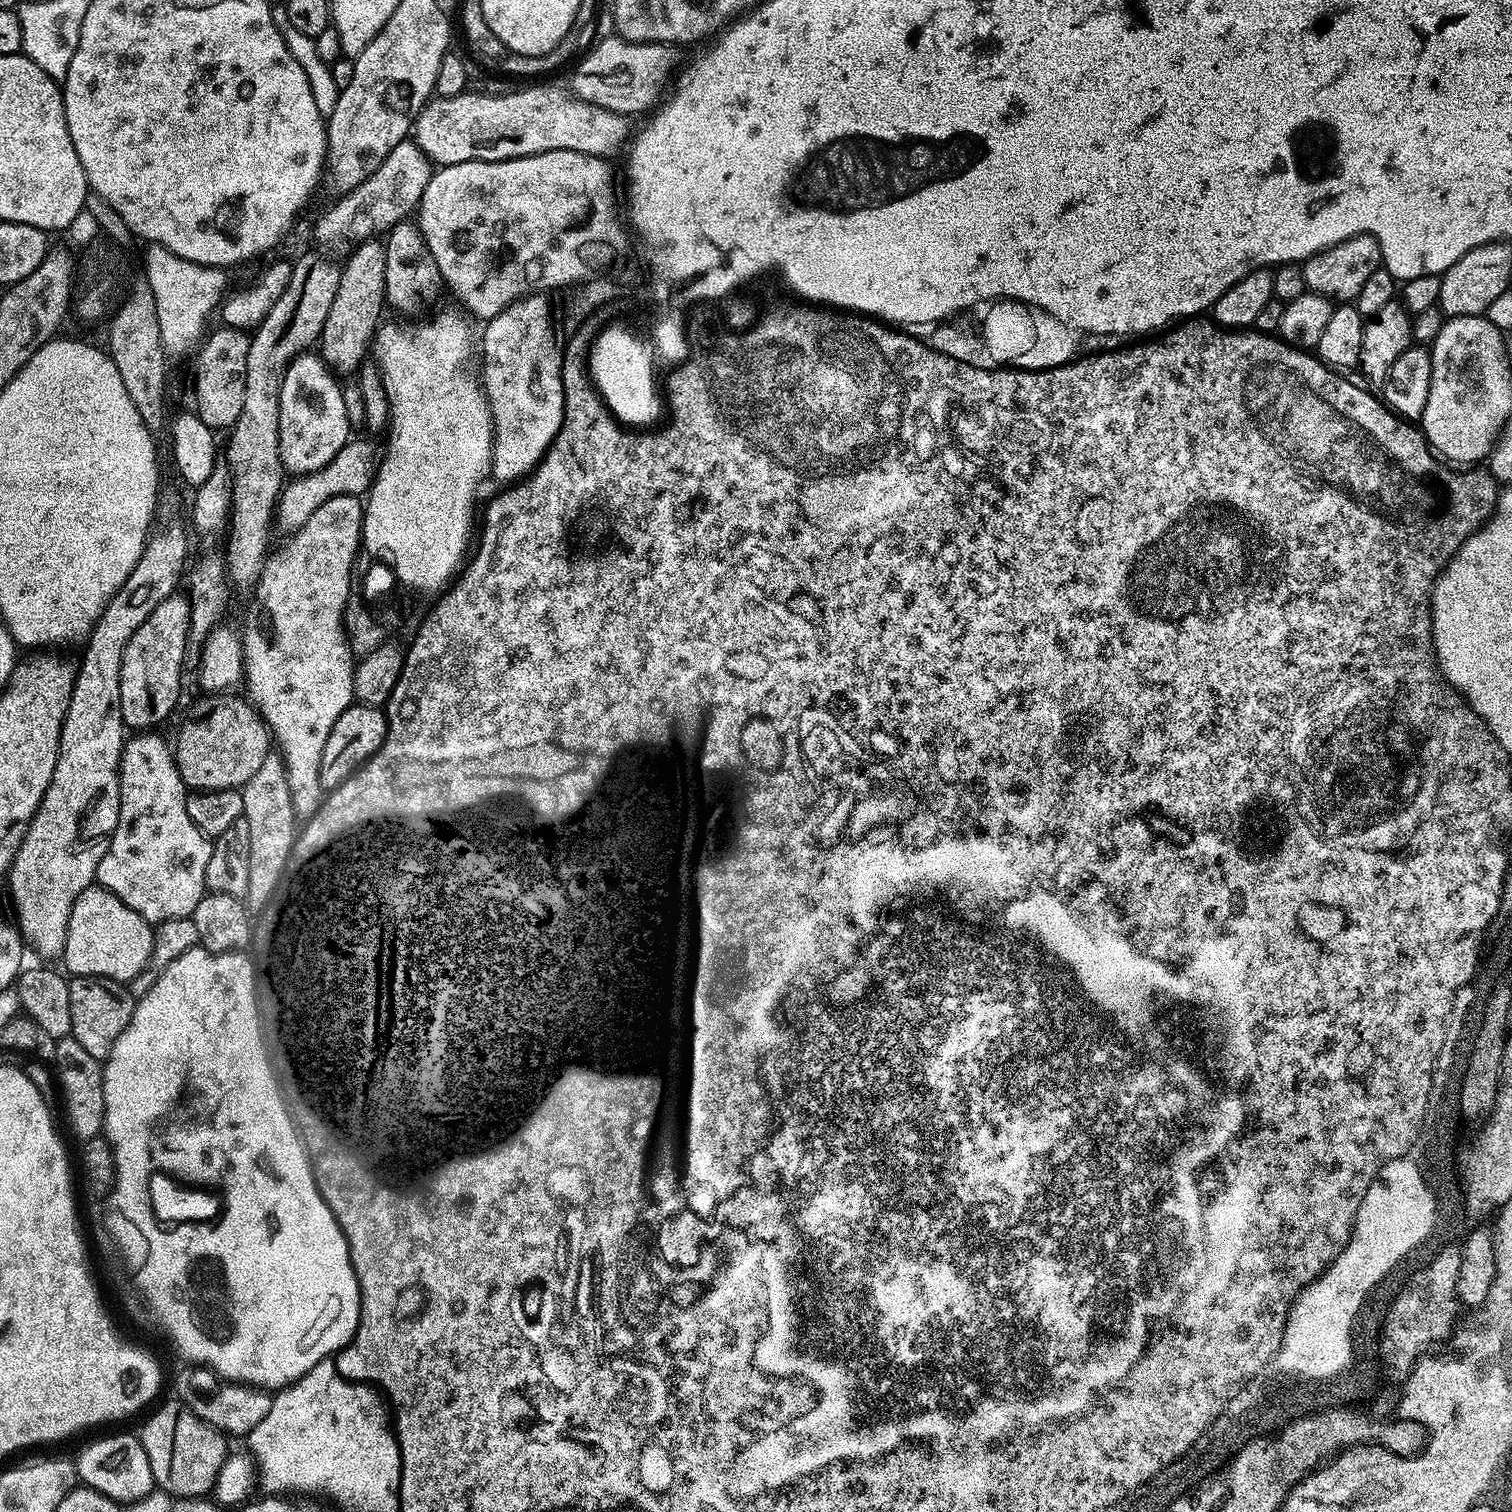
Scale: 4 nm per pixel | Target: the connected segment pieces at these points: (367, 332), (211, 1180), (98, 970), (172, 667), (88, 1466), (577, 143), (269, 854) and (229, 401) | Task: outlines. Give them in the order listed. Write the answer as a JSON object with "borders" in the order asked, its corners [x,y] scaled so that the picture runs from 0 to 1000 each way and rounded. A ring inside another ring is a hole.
{"borders":[[[[250,156],[241,159],[231,167],[226,177],[224,192],[218,202],[214,221],[211,224],[212,235],[219,243],[229,246],[237,244],[241,239],[242,231],[252,214],[253,205],[255,204],[255,165],[255,159]]],[[[116,762],[116,765],[111,765],[111,767],[114,767],[114,770],[108,773],[109,776],[100,776],[98,780],[98,792],[104,807],[107,810],[142,808],[144,812],[146,812],[145,810],[148,810],[148,804],[151,804],[151,783],[148,783],[148,778],[146,778],[146,775],[143,775],[143,772],[130,772],[130,775],[132,775],[132,778],[127,778],[127,767],[124,767],[124,770],[122,770],[122,765],[119,765],[119,762]],[[114,777],[123,784],[118,783],[115,780],[111,778]]],[[[62,586],[54,589],[46,602],[44,615],[42,640],[48,646],[67,646],[84,649],[89,647],[97,639],[101,630],[101,612],[94,607],[83,597],[74,590]]],[[[114,393],[102,401],[102,406],[89,417],[89,422],[83,425],[79,444],[79,469],[85,483],[101,483],[111,473],[116,471],[118,447],[121,445],[121,430],[126,414],[125,395]],[[90,481],[90,482],[87,482]]],[[[79,947],[77,950],[69,950],[67,952],[63,952],[62,955],[58,955],[53,960],[53,964],[50,964],[51,977],[58,983],[62,984],[62,986],[66,987],[69,989],[73,990],[77,995],[83,996],[89,992],[98,989],[102,985],[101,980],[101,973],[99,972],[99,964],[97,964],[97,959],[93,955],[92,949],[87,948],[84,950],[83,948]]],[[[346,58],[334,63],[320,63],[310,60],[300,65],[292,63],[284,66],[274,79],[274,95],[286,109],[293,110],[312,106],[339,106],[364,99],[380,99],[402,104],[415,90],[416,80],[407,74],[388,69],[370,58]]],[[[178,496],[171,512],[161,519],[160,530],[161,540],[165,546],[165,586],[163,598],[165,601],[172,602],[183,591],[197,552],[197,540],[192,525],[188,501],[185,497]]],[[[146,216],[144,220],[138,219],[136,224],[132,228],[130,238],[130,274],[136,279],[136,282],[141,284],[152,284],[157,279],[160,274],[160,266],[163,263],[163,237],[165,234],[166,224],[161,217]]]]}

